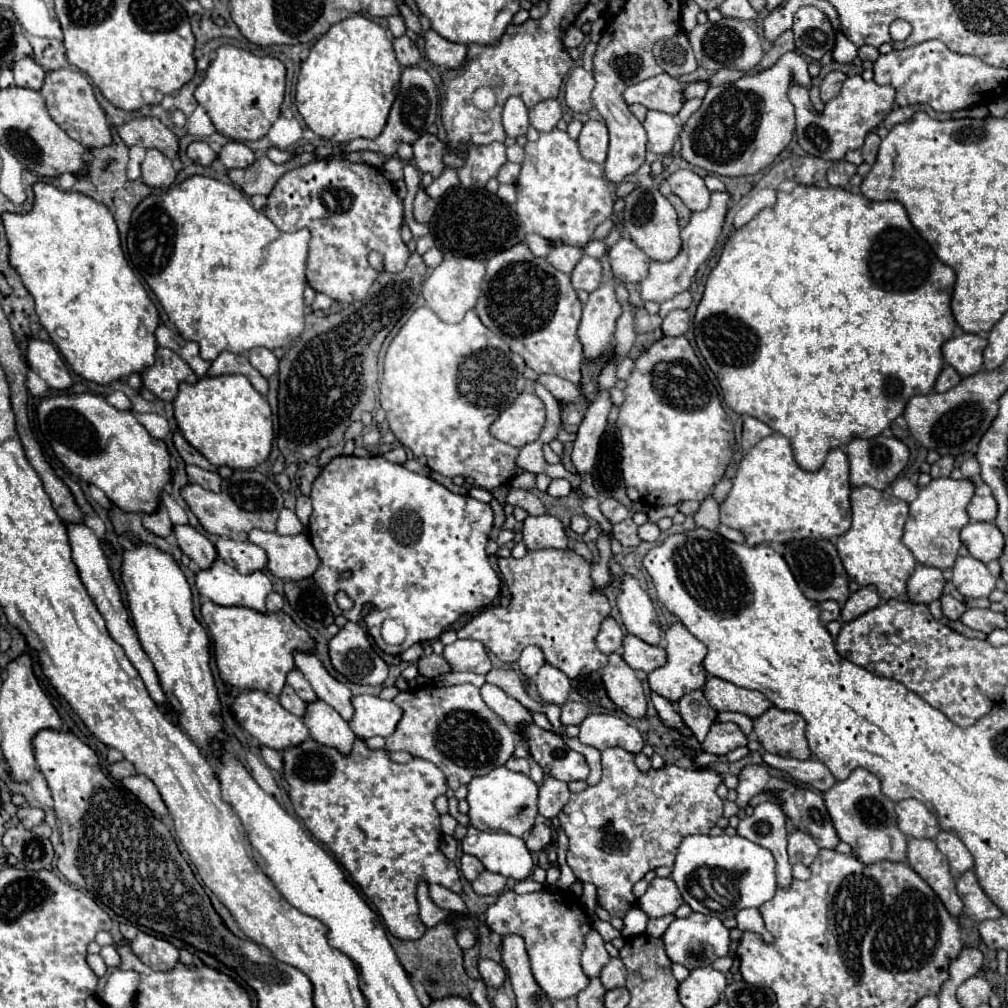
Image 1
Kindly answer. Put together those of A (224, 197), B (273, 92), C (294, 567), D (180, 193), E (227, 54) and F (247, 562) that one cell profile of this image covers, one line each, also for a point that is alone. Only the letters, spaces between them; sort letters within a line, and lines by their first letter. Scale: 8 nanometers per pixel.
A D
B E
C
F

